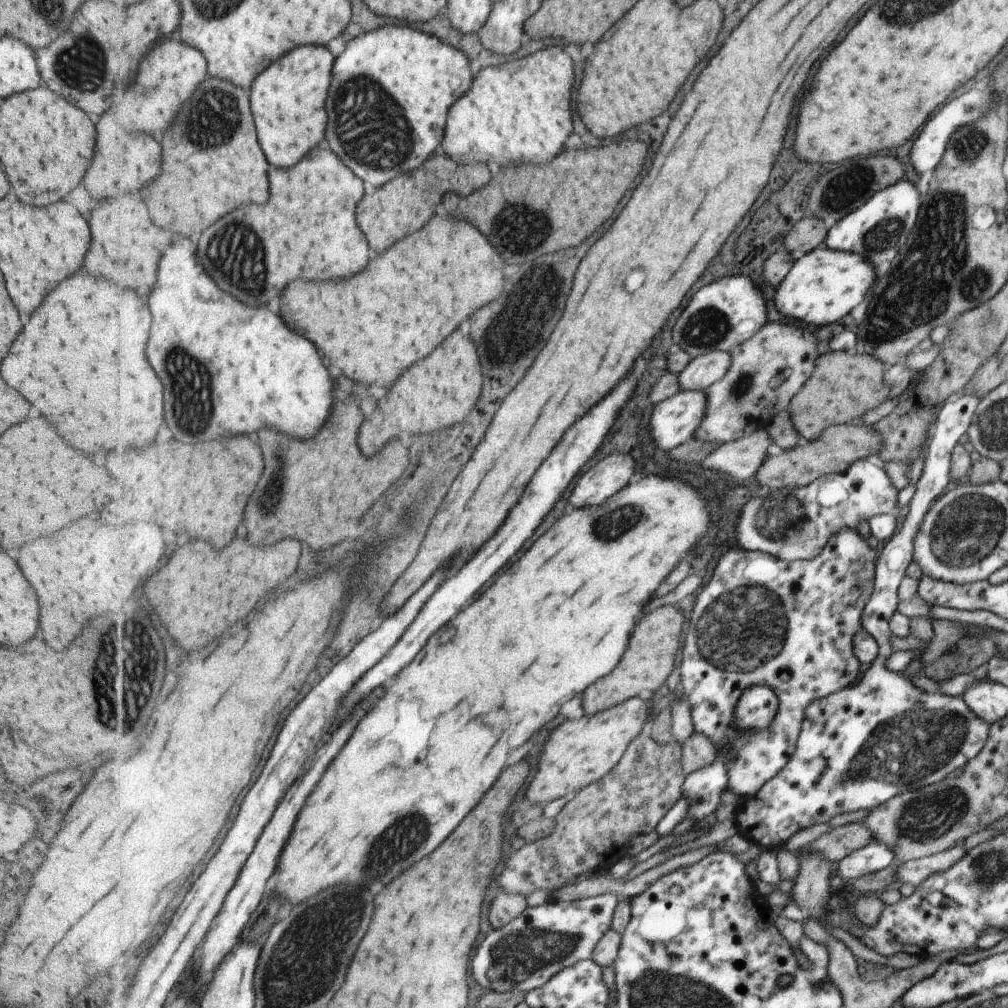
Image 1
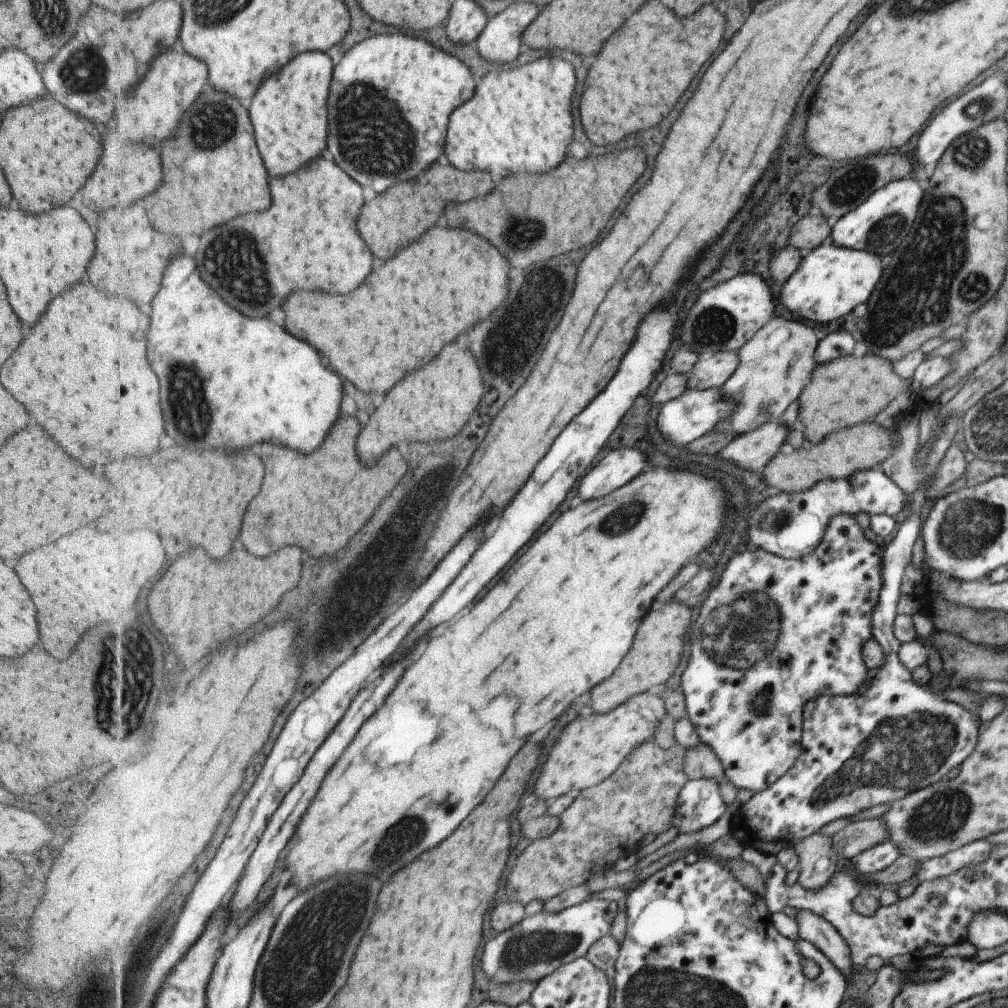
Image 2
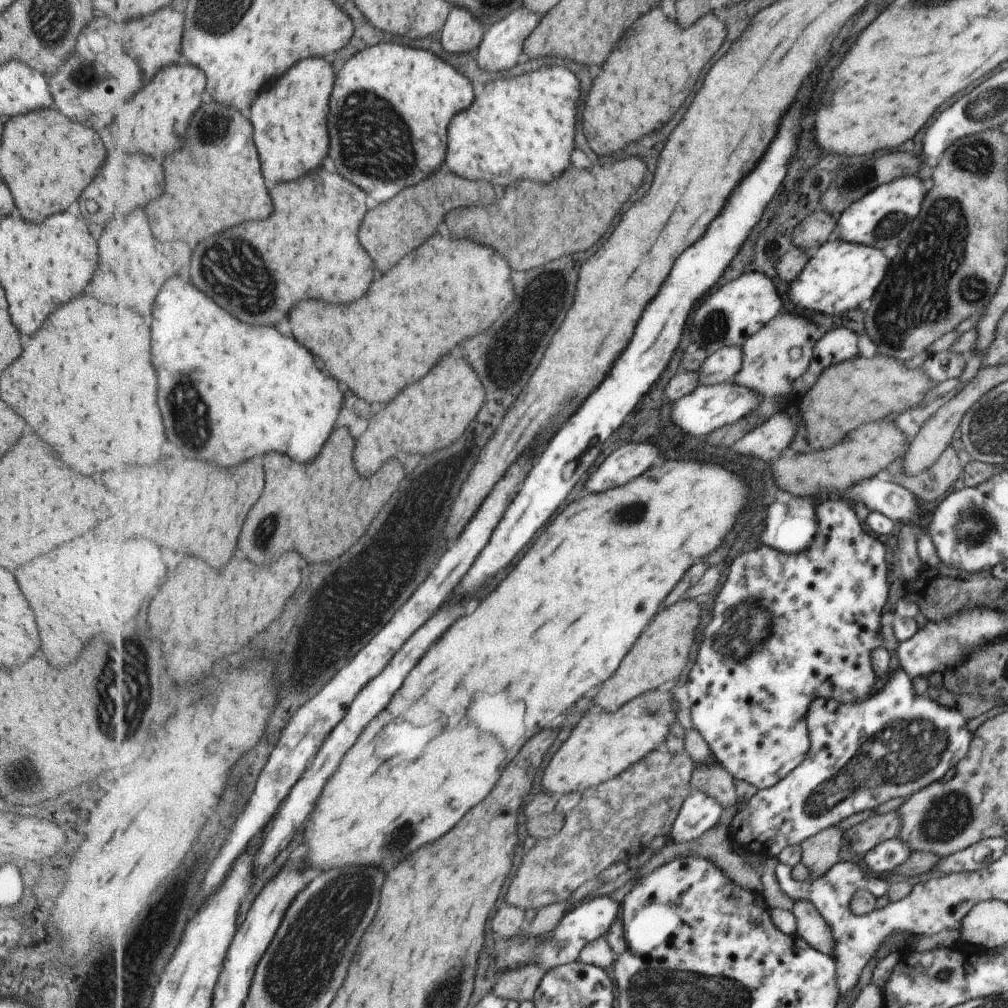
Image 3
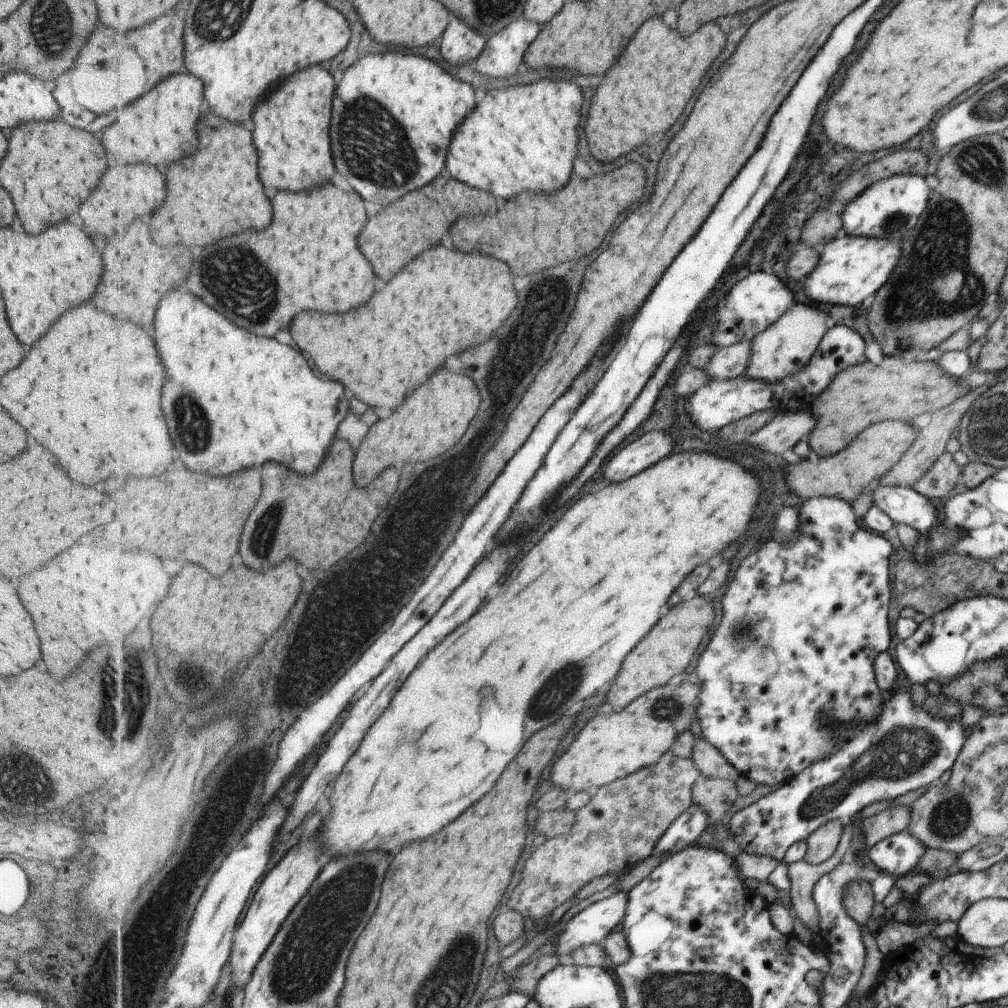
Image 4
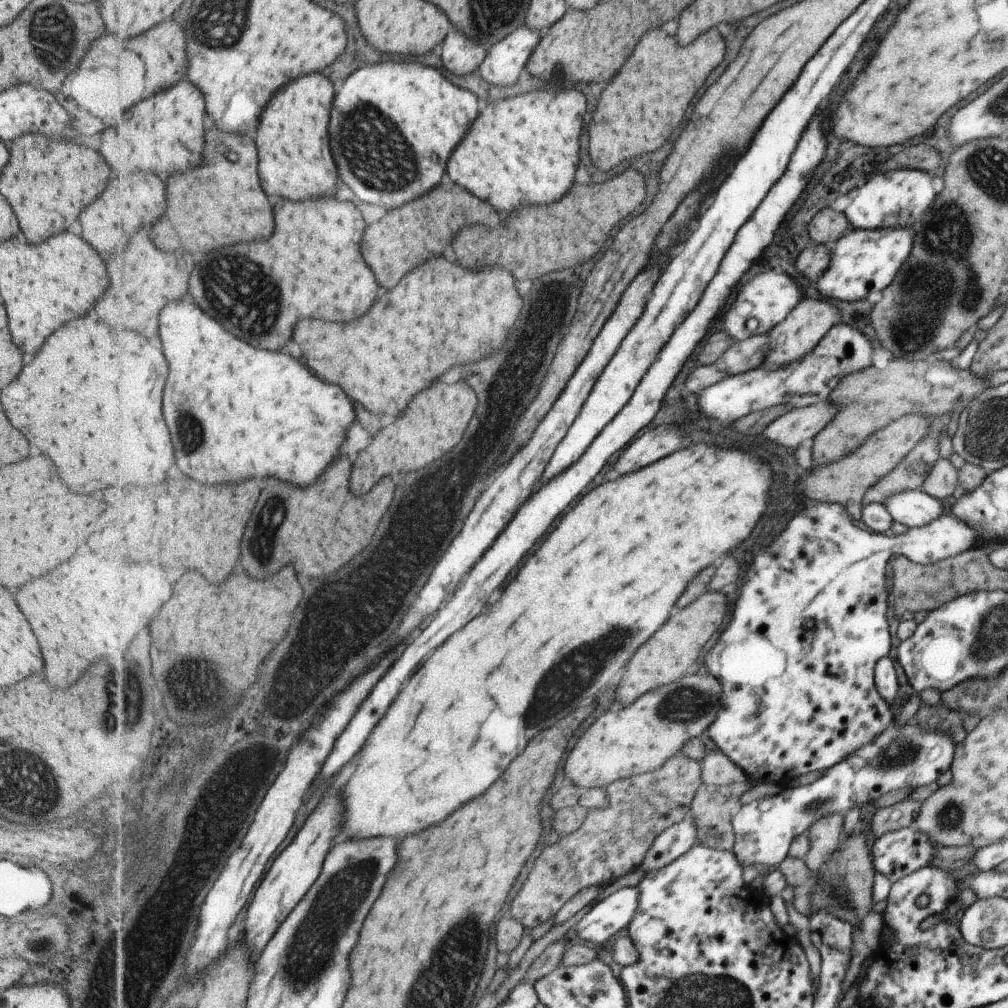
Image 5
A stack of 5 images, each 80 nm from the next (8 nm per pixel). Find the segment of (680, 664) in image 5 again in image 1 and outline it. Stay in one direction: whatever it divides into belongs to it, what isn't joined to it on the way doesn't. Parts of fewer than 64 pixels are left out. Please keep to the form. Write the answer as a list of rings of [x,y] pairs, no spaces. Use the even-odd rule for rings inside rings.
[[[665,605],[651,614],[647,612],[635,629],[635,636],[631,637],[629,648],[619,666],[603,680],[593,683],[585,692],[585,710],[587,710],[585,714],[591,716],[599,714],[639,696],[645,690],[655,692],[657,688],[661,688],[675,668],[677,652],[681,648],[683,626],[685,626],[685,614],[677,606]]]

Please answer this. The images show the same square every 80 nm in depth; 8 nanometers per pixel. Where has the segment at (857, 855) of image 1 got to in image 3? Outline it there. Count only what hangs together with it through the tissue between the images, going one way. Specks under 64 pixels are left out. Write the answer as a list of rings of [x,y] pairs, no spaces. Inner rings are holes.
[[[897,837],[885,839],[867,851],[860,862],[865,862],[871,872],[891,872],[895,866],[909,858],[911,850]]]

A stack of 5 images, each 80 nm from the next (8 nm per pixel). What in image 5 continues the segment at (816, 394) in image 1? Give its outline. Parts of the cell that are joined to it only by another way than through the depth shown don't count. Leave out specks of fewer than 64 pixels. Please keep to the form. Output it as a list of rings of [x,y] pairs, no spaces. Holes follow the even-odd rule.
[[[893,358],[883,370],[867,367],[862,371],[844,376],[838,386],[830,392],[825,401],[836,404],[838,411],[834,419],[825,428],[822,428],[812,438],[812,462],[814,466],[828,465],[837,462],[856,448],[869,436],[873,436],[880,428],[887,426],[891,421],[905,415],[919,413],[920,415],[941,416],[953,410],[953,420],[957,414],[973,402],[975,396],[987,390],[987,381],[970,370],[954,367],[949,361],[935,359],[933,362],[909,361],[908,359]]]

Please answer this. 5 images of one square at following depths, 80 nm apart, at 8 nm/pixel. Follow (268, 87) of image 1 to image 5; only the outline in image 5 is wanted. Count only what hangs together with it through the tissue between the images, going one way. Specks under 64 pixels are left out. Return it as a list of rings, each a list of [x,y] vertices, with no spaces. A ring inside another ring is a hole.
[[[309,74],[283,88],[283,92],[271,100],[267,112],[263,112],[257,132],[261,156],[259,174],[263,180],[263,190],[269,196],[299,202],[319,196],[335,196],[339,192],[339,168],[331,152],[329,136],[335,88],[329,78]]]

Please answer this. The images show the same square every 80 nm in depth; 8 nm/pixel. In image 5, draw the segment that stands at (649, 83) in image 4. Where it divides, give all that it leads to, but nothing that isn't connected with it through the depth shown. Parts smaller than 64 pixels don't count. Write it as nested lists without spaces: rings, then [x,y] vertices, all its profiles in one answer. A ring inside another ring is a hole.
[[[717,30],[703,34],[703,38],[699,38],[689,50],[667,50],[675,46],[677,44],[669,36],[653,34],[647,40],[643,38],[635,54],[627,60],[625,68],[607,86],[599,102],[601,112],[595,114],[591,128],[591,158],[597,168],[611,170],[625,160],[655,152],[659,146],[663,146],[663,142],[657,140],[669,138],[675,128],[681,126],[693,98],[713,70],[723,62],[727,50],[725,40]],[[651,114],[657,122],[651,122]]]

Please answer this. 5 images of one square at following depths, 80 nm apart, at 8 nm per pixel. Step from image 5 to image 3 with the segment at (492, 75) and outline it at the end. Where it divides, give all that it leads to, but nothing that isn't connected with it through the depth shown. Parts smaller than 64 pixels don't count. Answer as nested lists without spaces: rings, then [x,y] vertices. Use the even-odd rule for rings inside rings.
[[[517,9],[486,30],[476,53],[479,66],[489,73],[514,69],[524,59],[527,39],[536,31],[542,17],[529,9]]]

